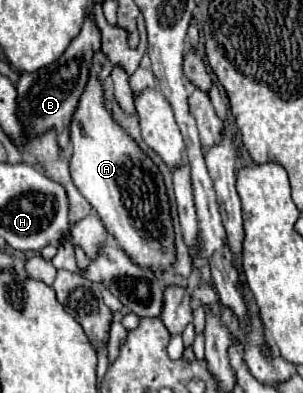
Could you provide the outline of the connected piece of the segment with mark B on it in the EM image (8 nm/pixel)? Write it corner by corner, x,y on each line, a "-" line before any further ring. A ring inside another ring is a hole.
86,16
80,34
70,42
66,52
56,62
40,68
36,72
22,72
20,74
20,78
16,82
16,90
18,90
16,116
22,124
22,134
26,140
36,140
38,136
44,136
46,132
54,130
56,138
58,138
58,146
62,150
68,146
70,120
72,120
76,104
84,92
88,74
90,74
90,66
92,66
92,54
98,48
100,48
100,32
94,26
92,18

